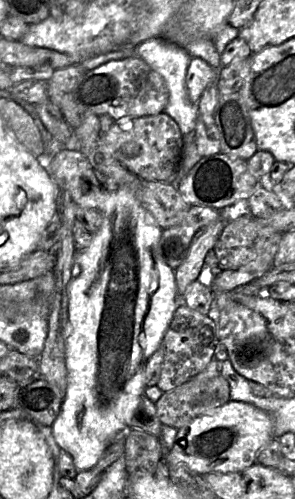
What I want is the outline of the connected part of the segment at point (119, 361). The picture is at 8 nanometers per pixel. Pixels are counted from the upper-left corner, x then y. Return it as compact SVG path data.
M120 163L110 167L104 184L107 201L102 224L90 245L74 255L68 288L70 334L65 341L67 387L52 433L60 449L72 456L77 473L95 466L112 440L129 427L146 388L147 362L162 346L174 313L182 303L175 270L165 262L159 246L163 229L138 198L137 187L141 181Z

